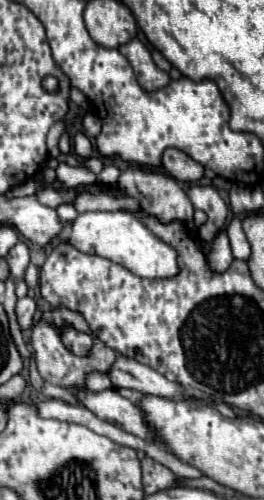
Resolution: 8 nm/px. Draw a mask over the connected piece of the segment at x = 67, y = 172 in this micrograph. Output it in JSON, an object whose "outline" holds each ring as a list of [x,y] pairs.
{"outline":[[[60,164],[56,168],[56,178],[60,184],[72,188],[72,186],[78,186],[78,184],[92,184],[96,182],[96,174],[88,168],[88,166],[76,166],[76,168],[70,168],[68,164]]]}

